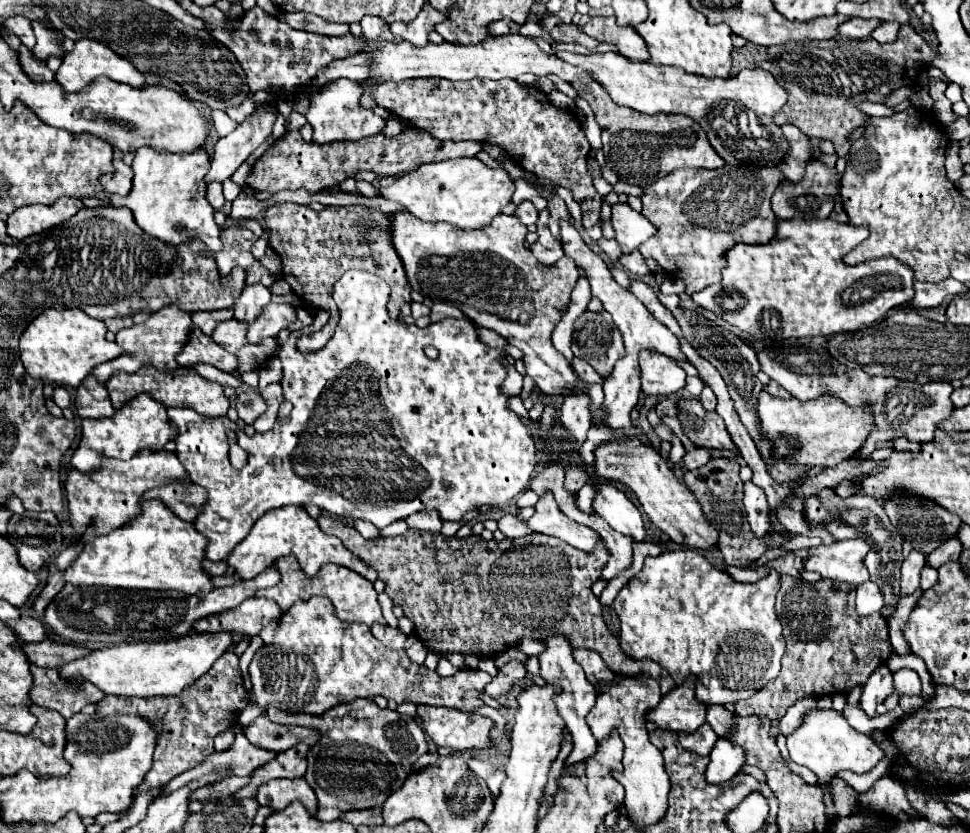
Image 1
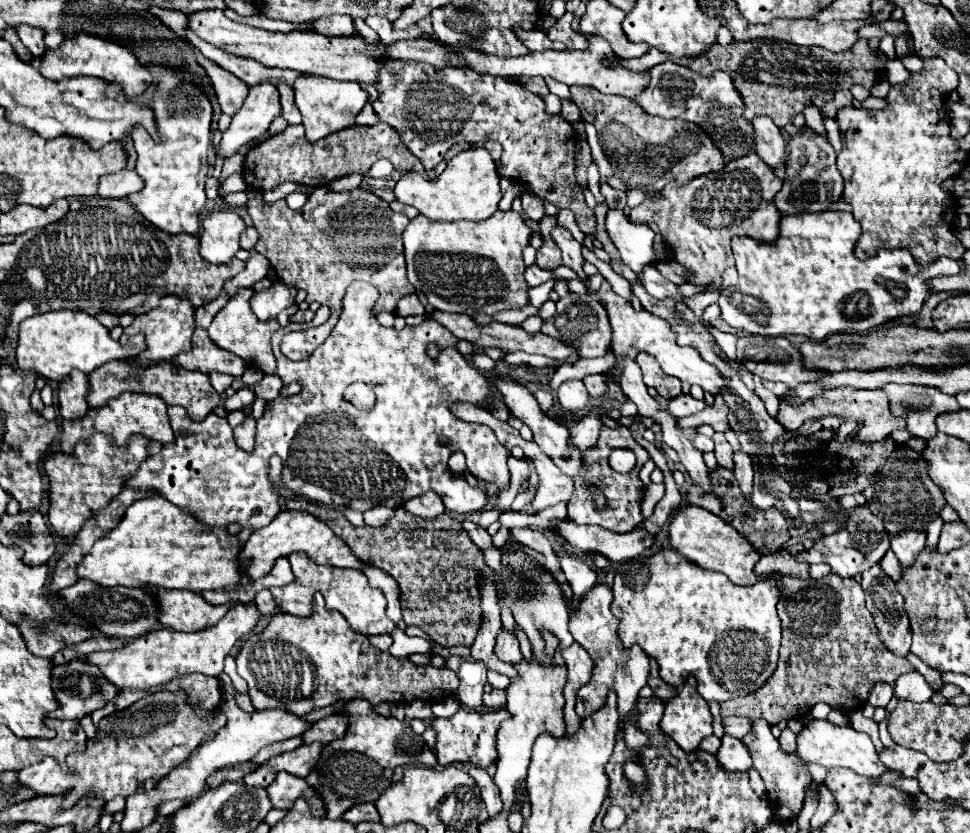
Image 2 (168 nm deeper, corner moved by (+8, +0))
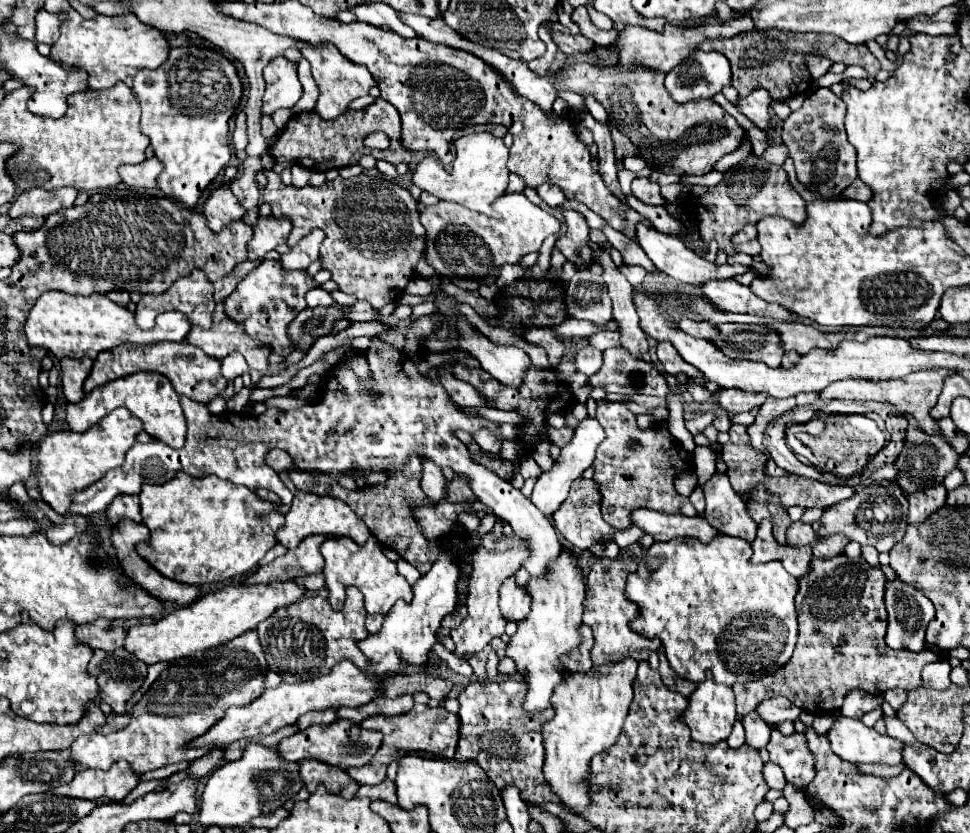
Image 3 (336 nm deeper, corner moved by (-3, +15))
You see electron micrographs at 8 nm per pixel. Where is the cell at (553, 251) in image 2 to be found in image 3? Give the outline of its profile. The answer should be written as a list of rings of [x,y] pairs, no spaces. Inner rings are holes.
[[[564,210],[564,218],[566,218],[566,232],[558,238],[556,248],[558,248],[570,262],[574,262],[576,266],[582,268],[582,266],[590,264],[590,260],[592,260],[592,248],[588,246],[588,242],[590,242],[590,226],[588,226],[586,218],[584,218],[582,214],[574,212],[574,210]]]

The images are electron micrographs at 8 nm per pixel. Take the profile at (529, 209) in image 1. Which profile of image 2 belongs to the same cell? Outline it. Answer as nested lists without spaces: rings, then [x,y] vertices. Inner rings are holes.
[[[521,195],[523,201],[523,217],[531,219],[531,221],[539,221],[545,215],[543,209],[543,201],[539,197],[531,197],[531,195]]]

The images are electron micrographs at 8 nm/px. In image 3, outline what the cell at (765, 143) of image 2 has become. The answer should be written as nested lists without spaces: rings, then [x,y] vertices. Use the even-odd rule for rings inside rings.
[[[756,88],[744,98],[738,98],[736,108],[740,114],[744,114],[748,120],[752,120],[760,130],[768,130],[770,120],[770,94],[764,88]]]

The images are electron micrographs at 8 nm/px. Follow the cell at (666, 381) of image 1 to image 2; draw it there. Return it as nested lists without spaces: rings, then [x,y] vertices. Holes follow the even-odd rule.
[[[645,353],[637,355],[637,365],[639,365],[641,371],[643,371],[643,381],[645,381],[647,387],[655,387],[657,393],[659,393],[661,397],[665,397],[665,399],[675,399],[675,397],[677,397],[673,391],[679,391],[677,387],[681,385],[681,381],[679,381],[679,379],[671,379],[669,375],[665,375],[665,373],[661,371],[659,363],[657,363],[651,355],[645,355]]]

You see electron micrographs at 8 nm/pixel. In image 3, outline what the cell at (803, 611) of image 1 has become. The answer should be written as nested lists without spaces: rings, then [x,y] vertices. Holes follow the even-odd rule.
[[[834,556],[834,558],[814,558],[812,572],[800,580],[800,590],[796,594],[796,608],[798,608],[798,644],[794,656],[788,664],[784,664],[772,676],[764,676],[754,682],[734,684],[736,694],[736,708],[740,716],[756,710],[756,706],[774,696],[788,698],[800,710],[812,714],[830,714],[840,710],[844,696],[852,688],[862,688],[868,694],[884,694],[890,688],[902,688],[906,692],[918,690],[922,686],[922,668],[928,662],[940,660],[940,654],[932,650],[924,650],[920,654],[908,650],[892,650],[886,646],[886,606],[884,606],[884,584],[886,578],[880,566],[870,566],[864,558],[852,560],[848,556]]]

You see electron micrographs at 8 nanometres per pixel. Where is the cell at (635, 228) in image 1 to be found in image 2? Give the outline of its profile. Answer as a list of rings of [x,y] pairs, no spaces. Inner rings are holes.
[[[623,211],[607,213],[607,233],[621,253],[627,267],[639,273],[645,265],[653,263],[653,237],[655,233],[645,227],[631,223]]]

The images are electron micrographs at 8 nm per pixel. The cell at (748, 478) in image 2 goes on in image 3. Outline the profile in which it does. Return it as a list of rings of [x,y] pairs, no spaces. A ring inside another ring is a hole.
[[[768,396],[766,404],[760,408],[760,412],[758,412],[758,416],[756,416],[756,422],[754,422],[752,426],[748,426],[748,434],[750,434],[750,438],[752,438],[752,444],[754,444],[756,448],[764,450],[764,446],[762,446],[762,436],[764,436],[764,434],[762,434],[762,432],[766,432],[768,424],[770,424],[772,420],[776,420],[776,416],[782,416],[784,412],[790,412],[794,406],[796,406],[794,398],[776,400],[776,398]]]

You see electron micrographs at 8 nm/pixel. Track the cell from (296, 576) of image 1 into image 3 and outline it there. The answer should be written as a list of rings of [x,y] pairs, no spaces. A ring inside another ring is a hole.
[[[346,536],[338,540],[326,540],[320,546],[320,552],[326,560],[324,574],[326,574],[326,586],[330,590],[328,602],[332,604],[332,608],[342,610],[348,586],[356,586],[364,594],[368,614],[388,614],[396,600],[400,598],[404,598],[406,602],[412,600],[412,586],[406,582],[404,576],[398,574],[396,562],[390,562],[382,554],[382,546],[374,536],[370,536],[366,544],[356,544],[352,538]]]

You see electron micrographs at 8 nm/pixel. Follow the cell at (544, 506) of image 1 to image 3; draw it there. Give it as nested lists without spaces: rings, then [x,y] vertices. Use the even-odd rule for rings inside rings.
[[[648,508],[632,514],[632,522],[634,526],[640,526],[646,534],[654,536],[658,542],[668,542],[672,538],[698,538],[702,542],[708,542],[720,534],[702,516],[688,518],[682,514],[666,514]]]

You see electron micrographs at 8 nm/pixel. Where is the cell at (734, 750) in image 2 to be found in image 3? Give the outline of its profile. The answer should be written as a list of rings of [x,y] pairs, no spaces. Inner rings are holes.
[[[756,712],[746,714],[742,724],[744,724],[744,730],[746,730],[746,744],[750,744],[754,748],[764,748],[768,744],[772,726],[768,722],[764,722]]]

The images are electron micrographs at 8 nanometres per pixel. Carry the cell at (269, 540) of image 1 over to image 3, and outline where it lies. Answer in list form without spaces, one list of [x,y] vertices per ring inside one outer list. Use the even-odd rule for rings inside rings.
[[[296,490],[290,512],[286,514],[286,526],[280,528],[276,538],[288,550],[294,550],[310,534],[340,534],[340,536],[350,536],[358,544],[364,544],[366,538],[370,536],[370,530],[352,512],[352,508],[346,502],[342,502],[338,498],[332,498],[332,496],[318,496],[318,494],[312,494],[312,492]]]

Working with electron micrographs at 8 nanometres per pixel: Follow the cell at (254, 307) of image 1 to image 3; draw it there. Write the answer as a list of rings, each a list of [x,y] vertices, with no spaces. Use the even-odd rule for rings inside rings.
[[[260,216],[258,222],[254,224],[254,234],[252,240],[248,242],[248,258],[258,260],[264,258],[266,252],[274,250],[278,244],[284,244],[290,236],[292,230],[292,220],[286,216]]]

